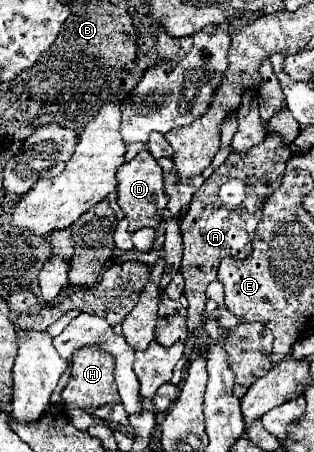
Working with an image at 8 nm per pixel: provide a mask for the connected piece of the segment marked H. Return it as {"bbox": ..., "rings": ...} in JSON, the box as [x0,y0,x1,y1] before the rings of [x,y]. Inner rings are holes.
{"bbox":[62,346,120,410],"rings":[[[82,346],[72,356],[72,370],[70,380],[66,388],[62,390],[62,398],[66,402],[66,408],[82,408],[82,410],[94,410],[106,404],[120,402],[120,394],[116,390],[114,382],[114,356],[106,354],[104,350],[98,350],[98,346]]]}

